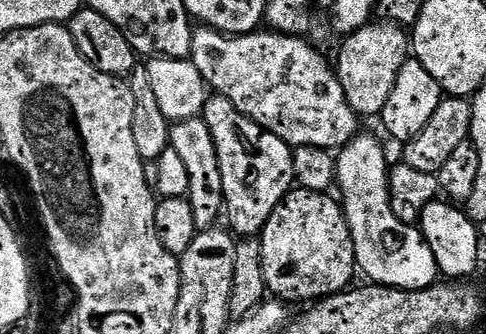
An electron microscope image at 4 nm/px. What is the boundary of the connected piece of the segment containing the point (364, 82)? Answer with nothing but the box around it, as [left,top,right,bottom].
[335,23,411,117]

